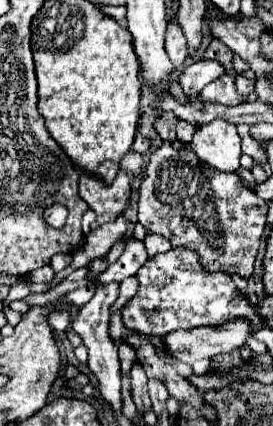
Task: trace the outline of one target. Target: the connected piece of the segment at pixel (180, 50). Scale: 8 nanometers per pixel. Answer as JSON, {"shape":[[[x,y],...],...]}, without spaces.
{"shape":[[[171,17],[167,21],[167,35],[165,35],[165,51],[169,55],[169,59],[173,61],[175,67],[183,65],[185,57],[187,57],[187,39],[181,31],[181,25],[177,21],[177,17]]]}

